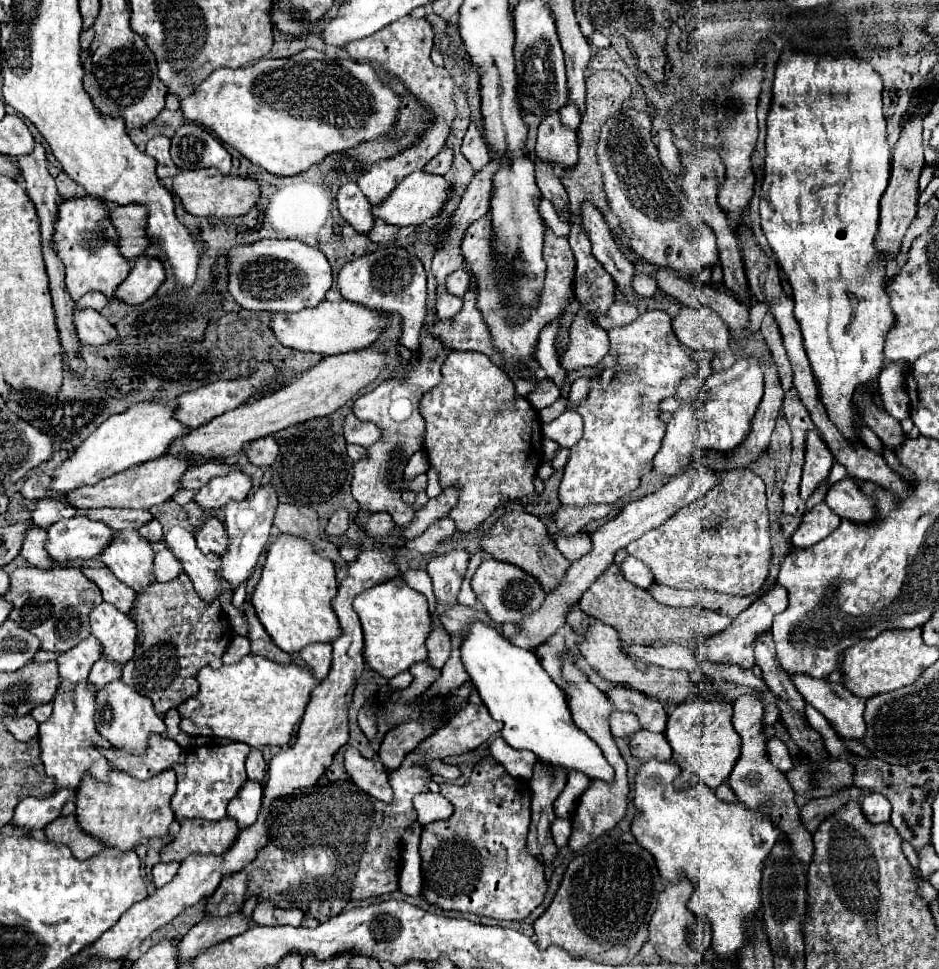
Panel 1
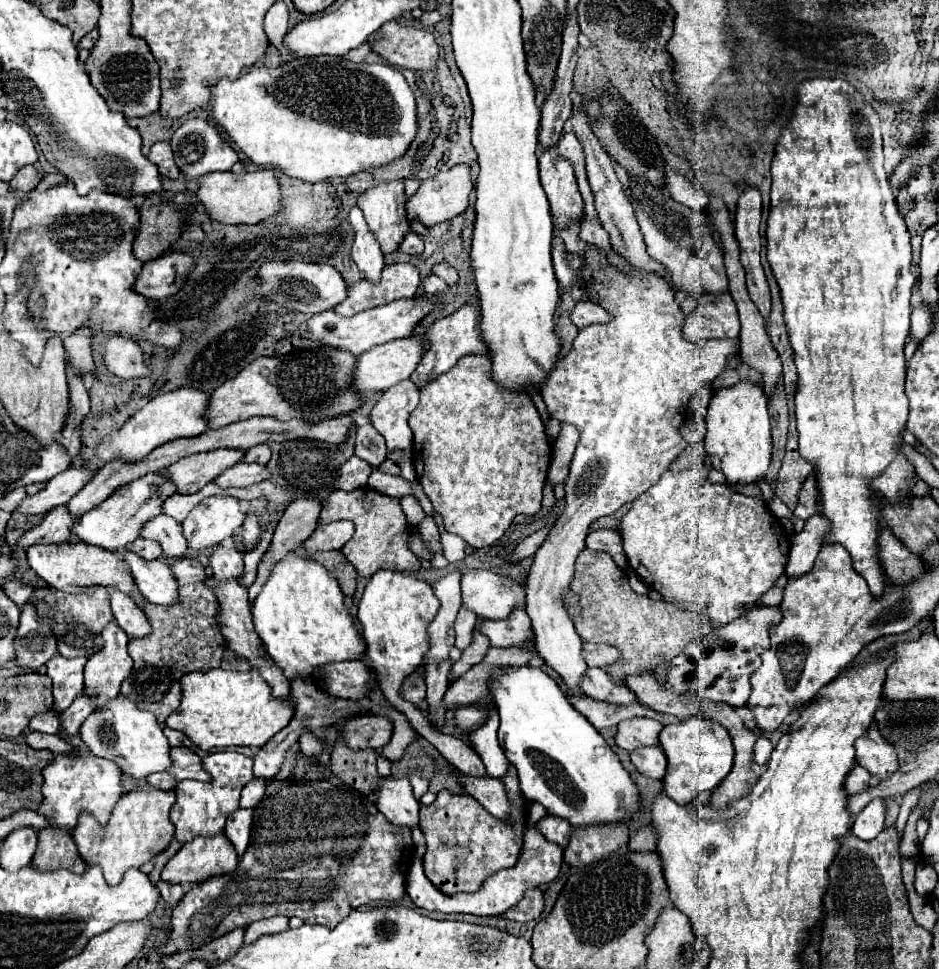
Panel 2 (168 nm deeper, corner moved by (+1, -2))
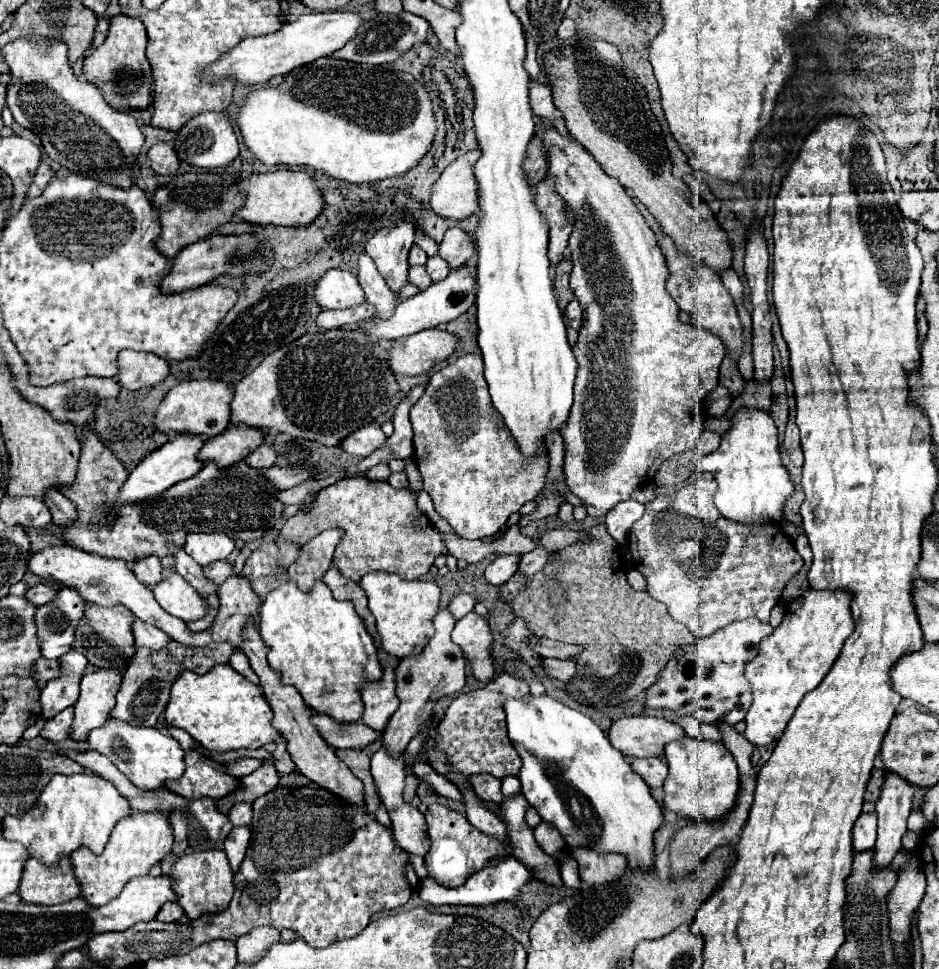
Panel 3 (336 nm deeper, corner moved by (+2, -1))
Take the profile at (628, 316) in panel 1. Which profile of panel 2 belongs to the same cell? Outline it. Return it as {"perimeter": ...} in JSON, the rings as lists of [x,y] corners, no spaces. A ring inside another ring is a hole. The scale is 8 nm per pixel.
{"perimeter":[[[580,301],[574,311],[572,311],[572,323],[582,329],[582,327],[588,327],[588,325],[596,325],[596,323],[608,323],[612,319],[612,315],[602,307],[602,305],[596,305],[592,301]]]}

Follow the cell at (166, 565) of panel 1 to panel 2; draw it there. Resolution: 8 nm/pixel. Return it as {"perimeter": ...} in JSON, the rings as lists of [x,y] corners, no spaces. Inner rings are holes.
{"perimeter":[[[188,557],[170,559],[168,565],[170,565],[172,575],[174,575],[174,579],[176,579],[178,585],[186,585],[186,583],[202,581],[202,579],[204,579],[204,573],[208,573],[206,567],[202,567],[200,561],[196,561],[196,559],[188,559]]]}

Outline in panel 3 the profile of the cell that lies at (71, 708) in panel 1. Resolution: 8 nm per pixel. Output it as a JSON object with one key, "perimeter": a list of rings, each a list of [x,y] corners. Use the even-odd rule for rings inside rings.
{"perimeter":[[[55,774],[39,794],[35,806],[19,812],[17,824],[15,816],[7,816],[3,820],[3,838],[21,842],[31,858],[41,860],[45,866],[53,866],[81,846],[89,848],[93,854],[103,852],[111,830],[127,816],[131,816],[131,806],[111,782],[87,774]]]}

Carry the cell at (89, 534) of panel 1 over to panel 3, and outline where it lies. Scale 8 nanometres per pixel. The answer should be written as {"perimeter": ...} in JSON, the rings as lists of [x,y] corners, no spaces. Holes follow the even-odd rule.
{"perimeter":[[[181,432],[173,440],[165,442],[161,448],[157,448],[157,452],[151,452],[131,472],[129,480],[123,484],[121,492],[117,494],[117,504],[127,504],[127,502],[135,502],[135,500],[157,496],[159,492],[165,492],[167,488],[171,488],[173,484],[195,476],[203,468],[203,464],[199,460],[199,450],[203,448],[203,444],[205,442],[203,442],[203,438],[199,434],[187,434],[187,432]]]}

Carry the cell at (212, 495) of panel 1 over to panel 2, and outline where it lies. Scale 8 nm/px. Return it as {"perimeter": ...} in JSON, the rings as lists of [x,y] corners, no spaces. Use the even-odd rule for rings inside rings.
{"perimeter":[[[212,495],[212,497],[206,497],[200,503],[200,507],[194,507],[190,511],[190,515],[182,523],[184,535],[188,539],[188,547],[192,547],[192,549],[206,549],[206,547],[220,545],[222,541],[232,537],[234,529],[242,525],[244,517],[246,517],[246,513],[242,511],[242,501],[238,497],[232,497],[232,495]]]}

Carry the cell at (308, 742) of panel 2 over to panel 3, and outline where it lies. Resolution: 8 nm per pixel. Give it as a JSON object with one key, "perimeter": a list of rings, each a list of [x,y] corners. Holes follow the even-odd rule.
{"perimeter":[[[249,624],[245,628],[245,642],[239,646],[241,652],[247,654],[249,662],[251,662],[251,668],[255,670],[255,674],[259,676],[261,680],[261,686],[263,686],[263,692],[265,692],[265,698],[269,702],[269,706],[273,708],[273,724],[275,728],[281,732],[281,736],[287,740],[287,752],[291,756],[291,760],[295,762],[297,770],[307,776],[311,782],[315,782],[319,788],[325,788],[329,790],[331,794],[343,798],[345,802],[353,804],[353,806],[365,806],[363,802],[363,782],[353,776],[353,772],[337,758],[337,754],[325,744],[325,740],[315,732],[315,726],[311,724],[311,710],[307,710],[307,706],[303,704],[299,692],[291,686],[283,686],[281,680],[279,680],[279,674],[273,672],[267,664],[267,646],[263,644],[257,628],[253,624]]]}

